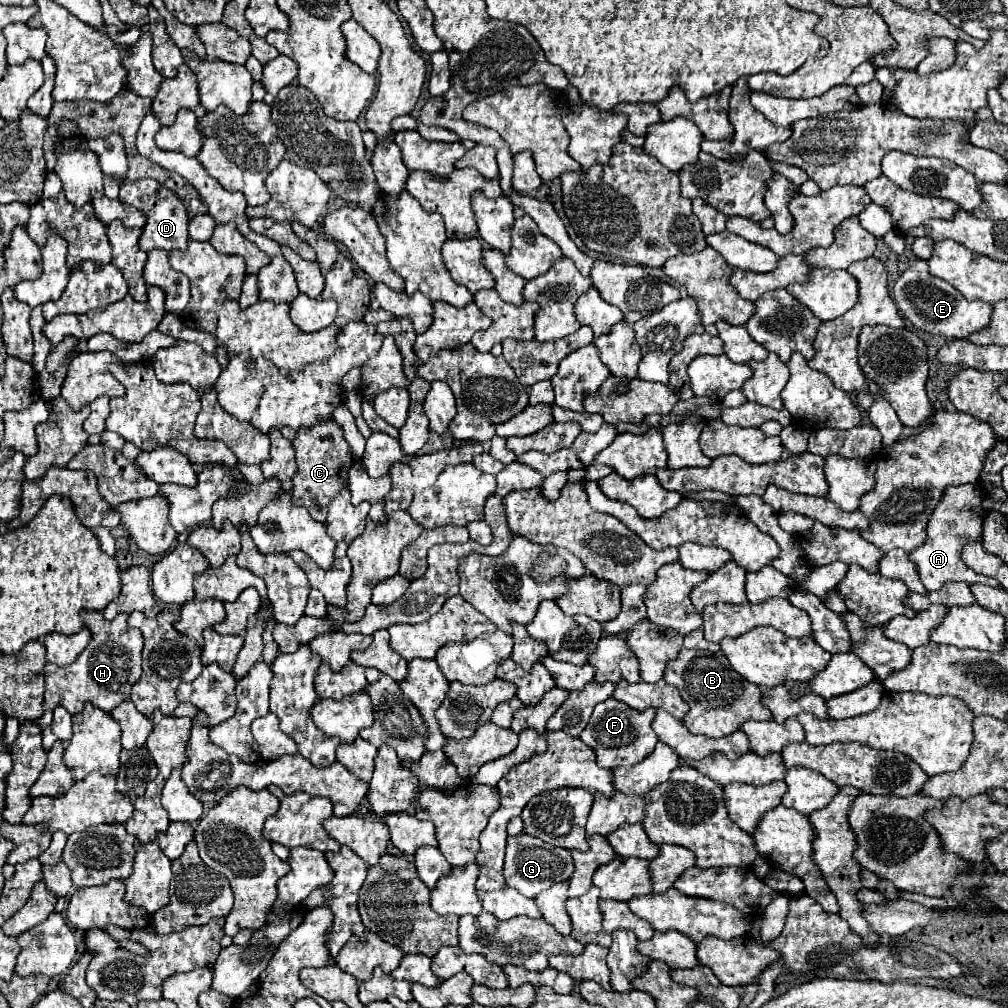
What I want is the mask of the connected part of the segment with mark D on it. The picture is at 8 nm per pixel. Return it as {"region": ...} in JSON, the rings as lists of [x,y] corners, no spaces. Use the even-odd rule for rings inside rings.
{"region":[[[140,179],[136,183],[122,183],[120,185],[120,195],[118,199],[126,205],[136,207],[146,215],[146,225],[140,235],[140,249],[142,251],[152,251],[152,249],[164,249],[164,251],[174,251],[174,249],[184,249],[188,243],[188,213],[182,201],[168,189],[164,189],[158,181],[154,179]]]}

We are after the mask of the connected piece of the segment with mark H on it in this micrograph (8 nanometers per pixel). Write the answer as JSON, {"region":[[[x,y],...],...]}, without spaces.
{"region":[[[84,611],[84,625],[92,633],[92,641],[88,647],[78,655],[78,659],[68,667],[56,667],[46,665],[44,677],[46,677],[46,691],[44,691],[44,713],[42,719],[36,719],[38,727],[48,727],[52,721],[52,711],[56,705],[62,705],[68,709],[68,713],[80,713],[84,703],[90,701],[96,707],[110,711],[122,701],[130,699],[130,689],[142,675],[140,667],[140,653],[144,647],[144,639],[138,629],[132,629],[126,625],[128,615],[120,613],[116,619],[108,621],[104,619],[102,611]]]}

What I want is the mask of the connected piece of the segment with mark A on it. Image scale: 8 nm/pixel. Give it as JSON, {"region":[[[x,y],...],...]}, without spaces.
{"region":[[[958,485],[958,487],[946,487],[944,495],[940,497],[940,503],[936,505],[932,519],[928,521],[926,527],[926,541],[916,549],[910,551],[908,557],[916,565],[916,571],[920,575],[920,581],[928,591],[938,591],[942,589],[944,583],[950,581],[966,581],[966,583],[984,583],[992,587],[1000,587],[996,579],[978,575],[974,569],[964,565],[960,559],[960,551],[966,539],[976,539],[982,533],[982,519],[984,519],[984,509],[980,505],[980,495],[976,493],[974,485]]]}

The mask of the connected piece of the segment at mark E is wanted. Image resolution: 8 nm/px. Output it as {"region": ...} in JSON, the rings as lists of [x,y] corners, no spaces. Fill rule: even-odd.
{"region":[[[910,259],[906,271],[898,277],[892,291],[902,317],[908,319],[916,329],[932,335],[942,335],[946,339],[966,339],[990,323],[992,305],[976,299],[964,299],[964,295],[960,295],[960,291],[956,291],[950,283],[930,275],[928,261],[924,259]]]}

